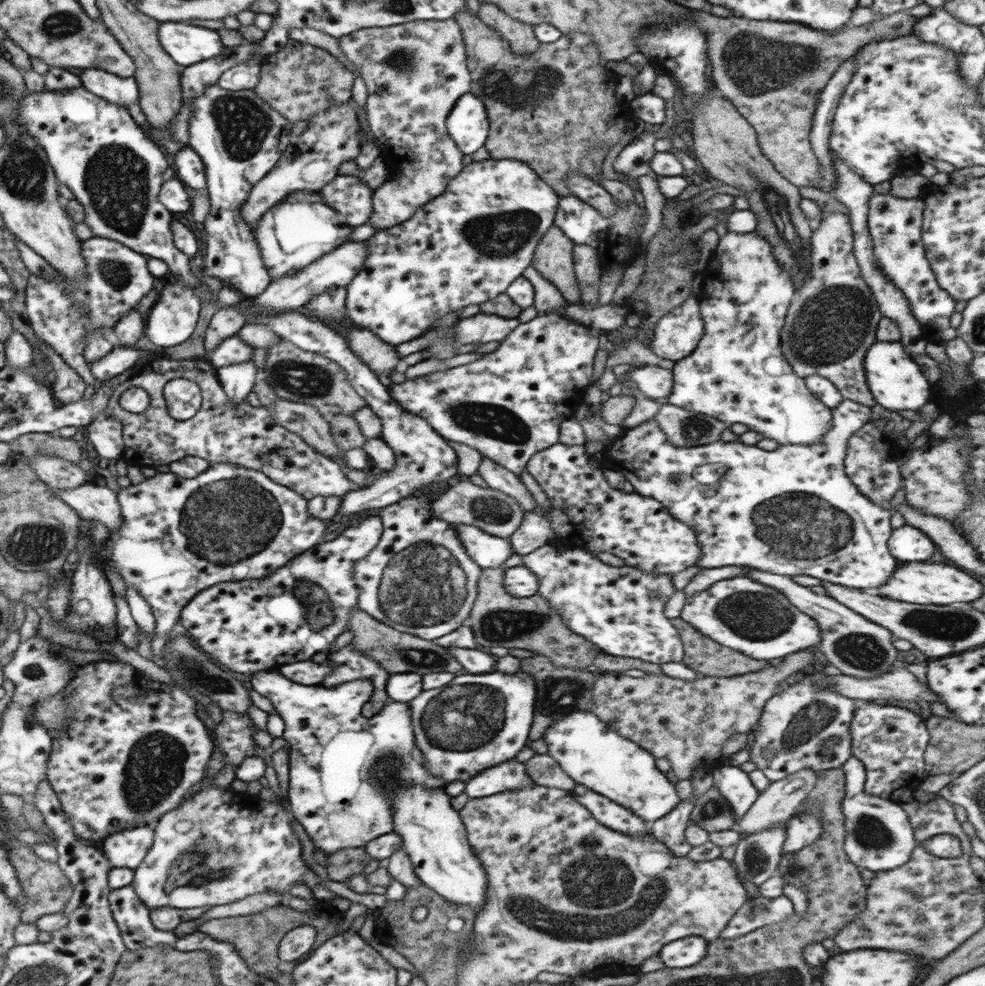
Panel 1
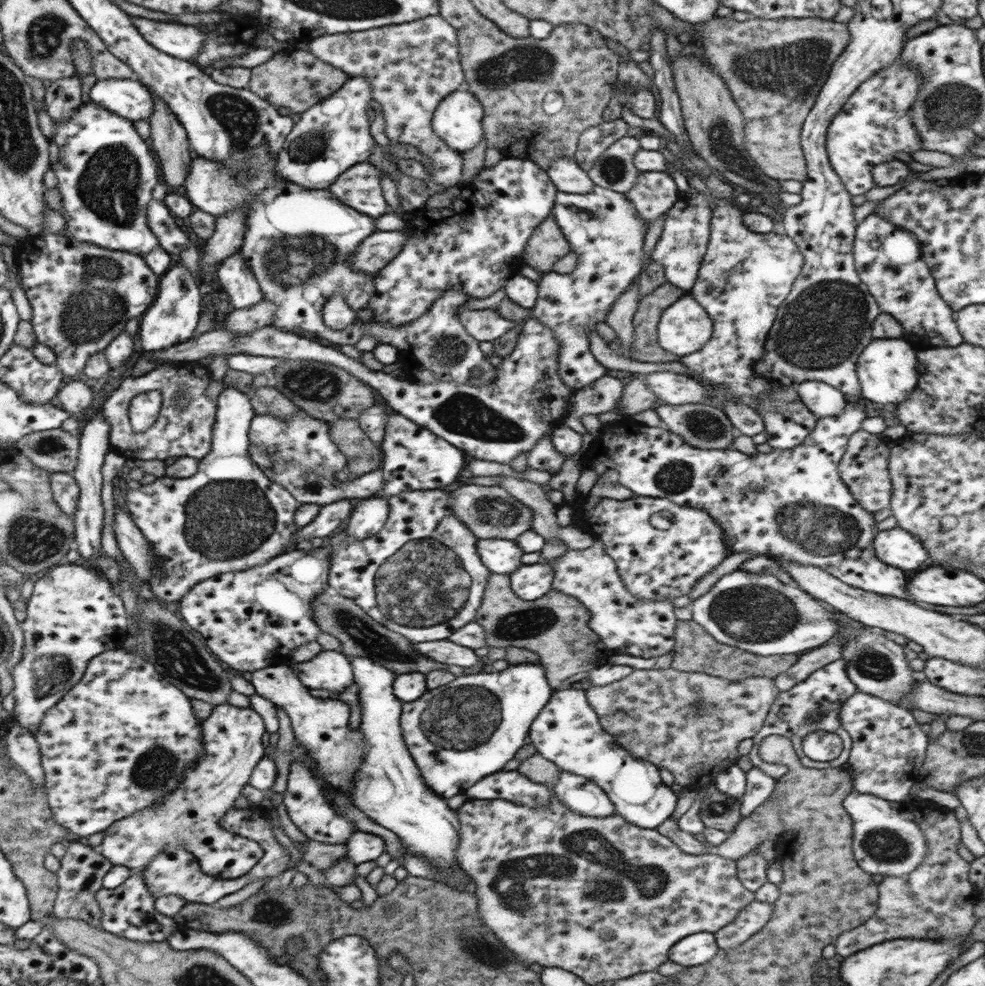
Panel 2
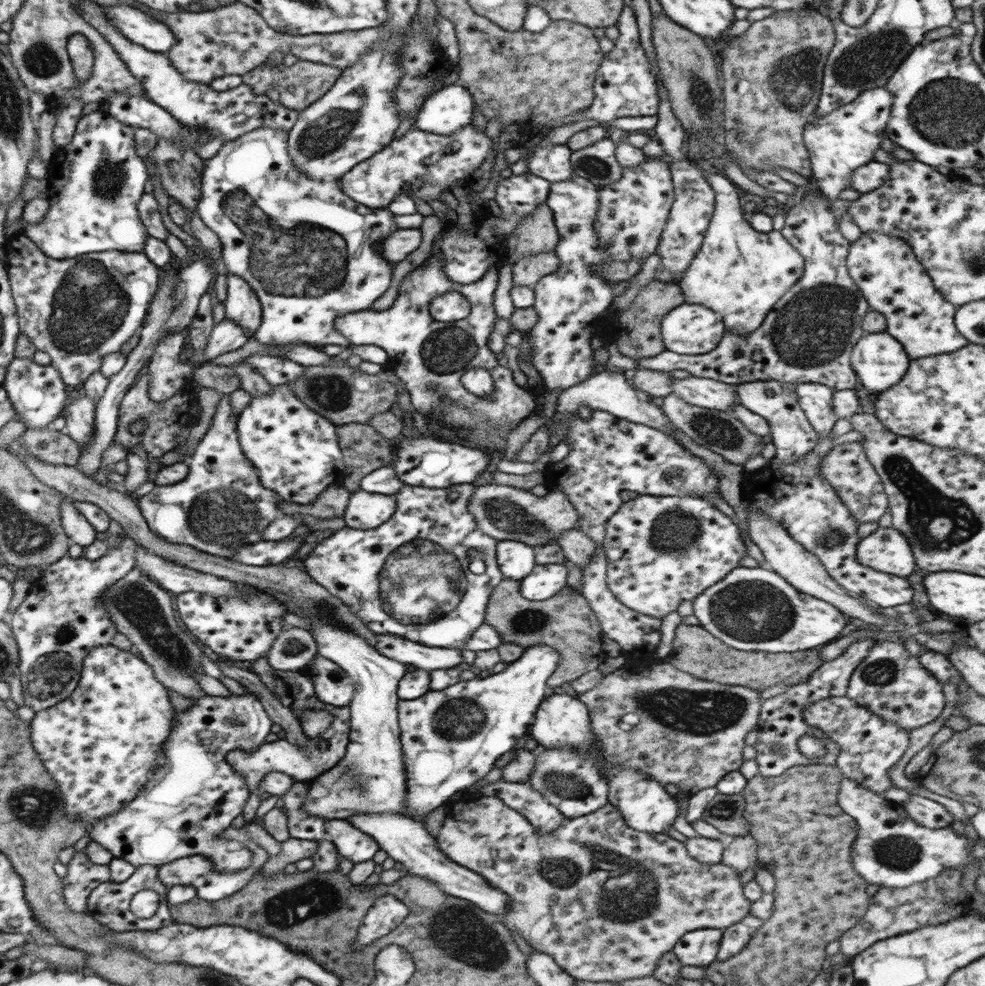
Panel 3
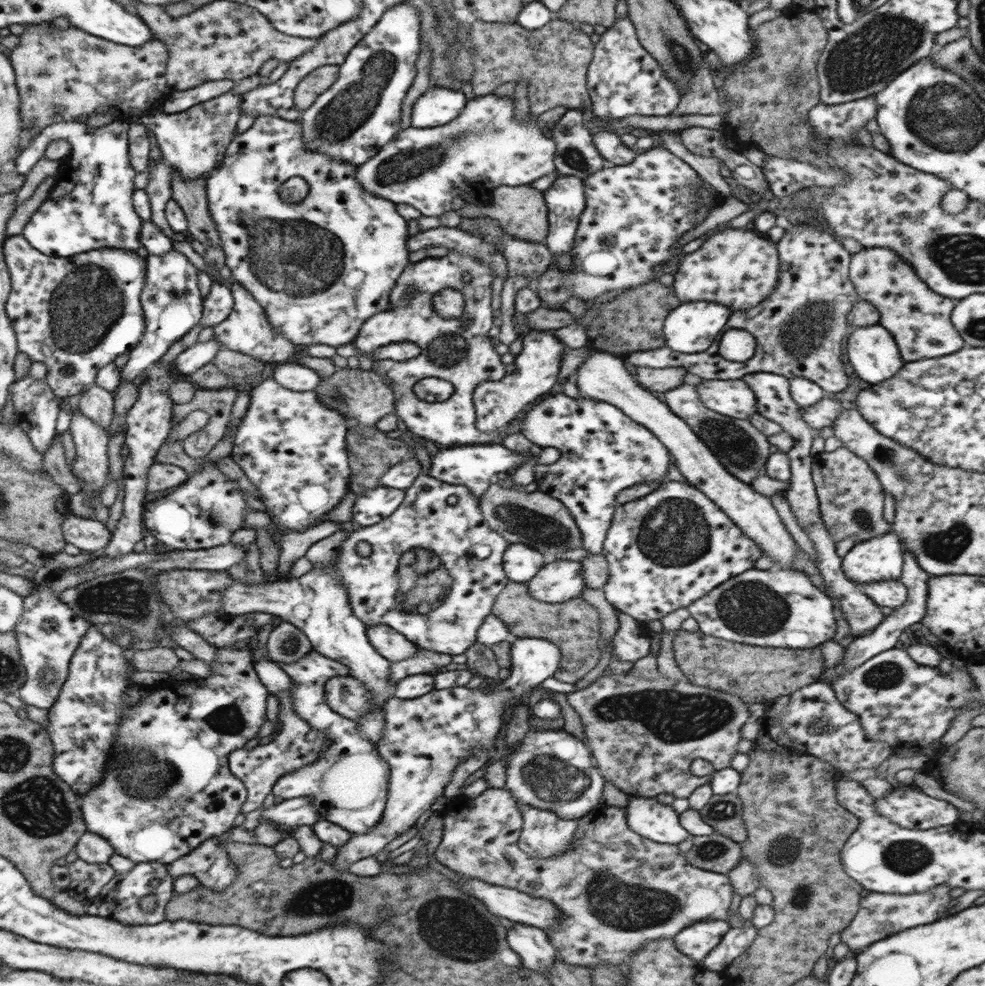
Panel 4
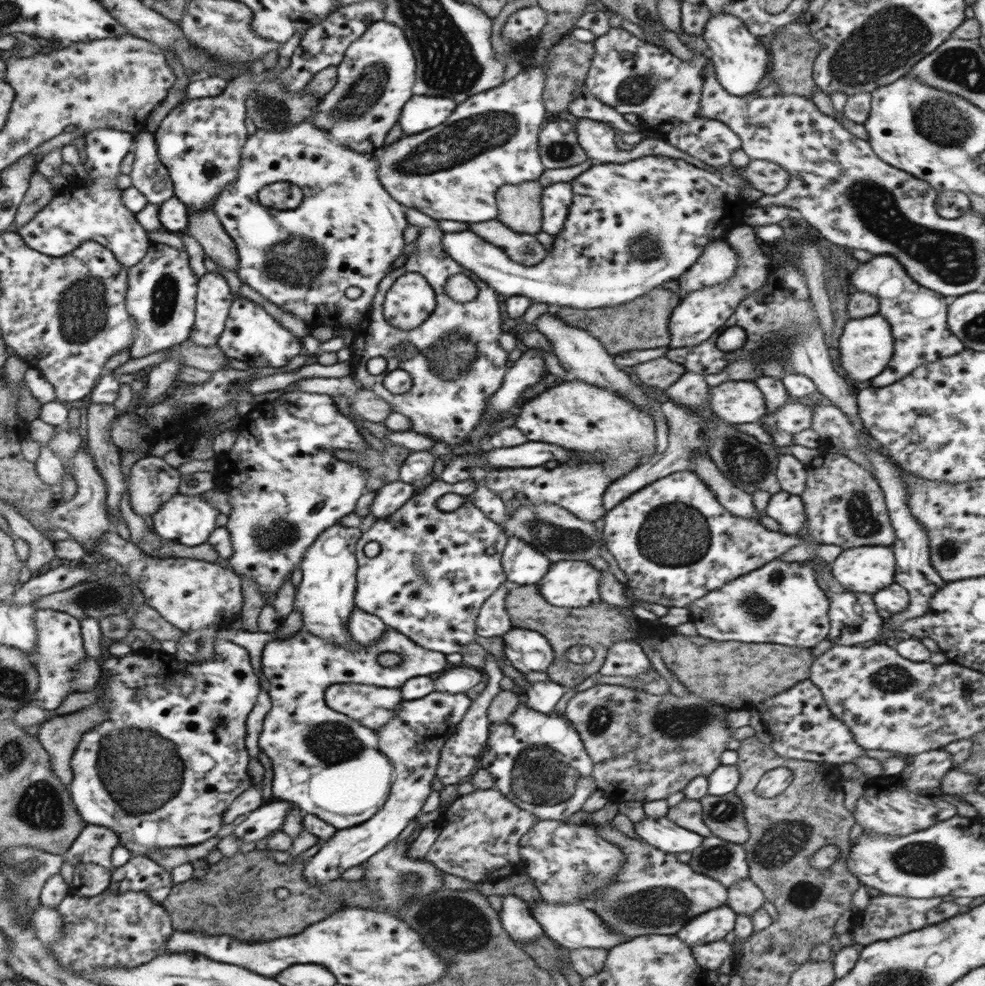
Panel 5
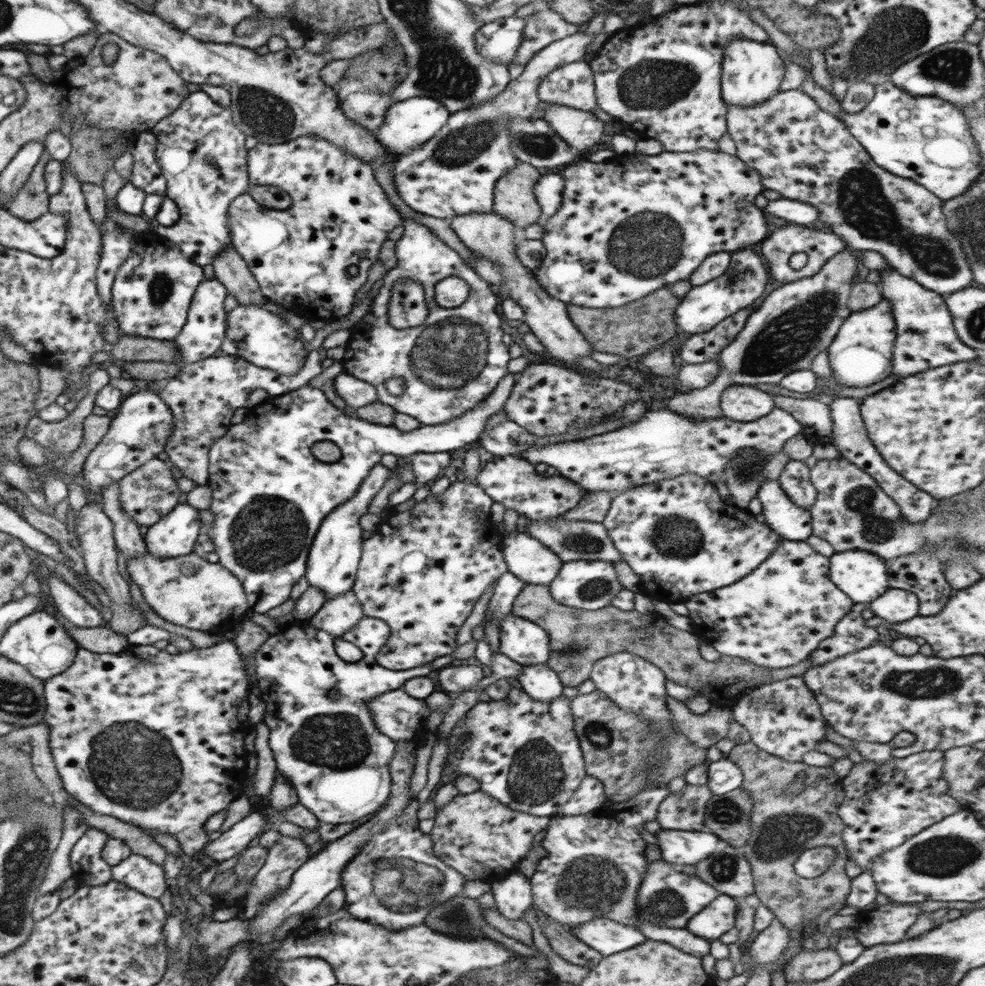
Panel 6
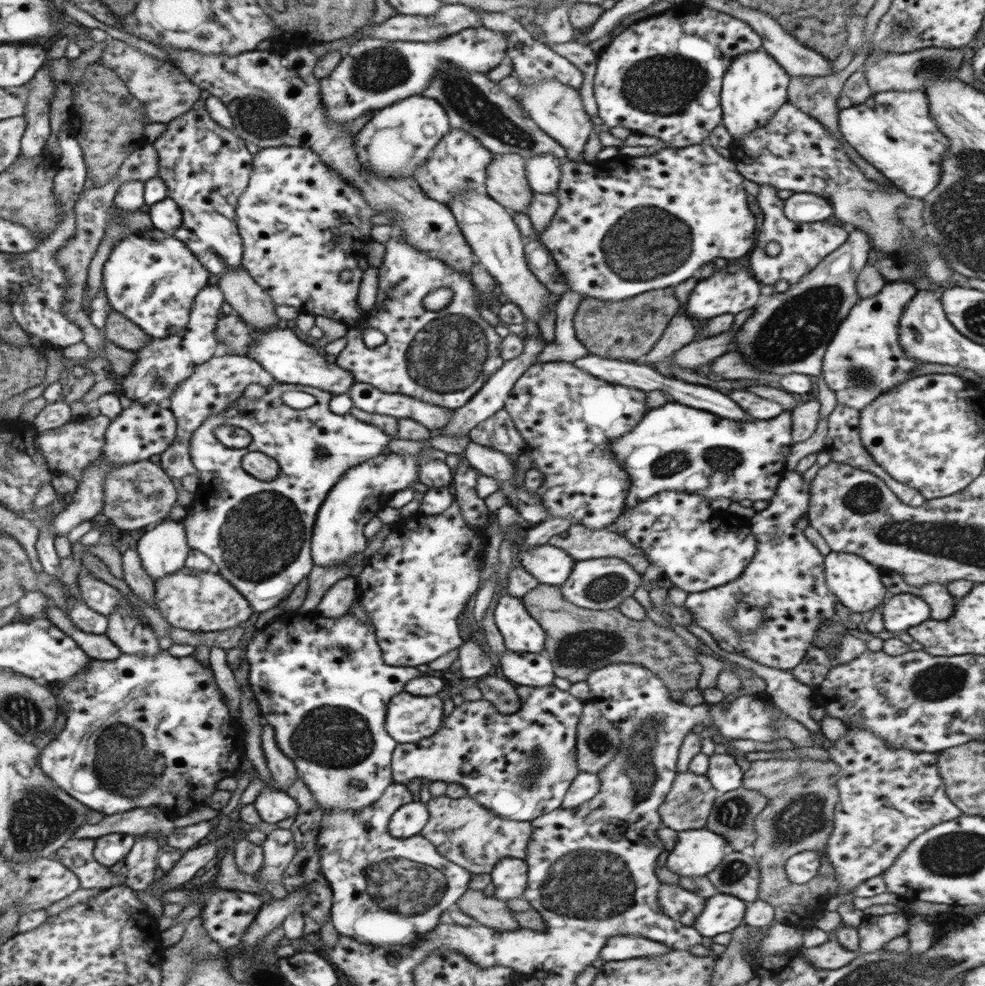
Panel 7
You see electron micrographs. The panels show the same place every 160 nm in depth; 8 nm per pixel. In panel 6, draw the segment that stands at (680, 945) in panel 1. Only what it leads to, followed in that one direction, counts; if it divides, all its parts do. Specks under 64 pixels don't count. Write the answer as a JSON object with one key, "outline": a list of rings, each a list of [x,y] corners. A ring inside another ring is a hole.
{"outline":[[[720,894],[706,908],[694,915],[685,927],[696,936],[713,941],[735,927],[736,911],[737,900]]]}

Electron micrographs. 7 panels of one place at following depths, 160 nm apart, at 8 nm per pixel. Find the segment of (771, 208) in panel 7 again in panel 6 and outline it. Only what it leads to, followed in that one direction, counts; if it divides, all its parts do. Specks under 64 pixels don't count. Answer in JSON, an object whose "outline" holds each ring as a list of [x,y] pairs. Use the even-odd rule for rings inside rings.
{"outline":[[[789,223],[778,228],[776,232],[772,232],[766,240],[762,241],[762,244],[760,244],[760,255],[768,266],[771,280],[790,283],[817,274],[825,266],[826,262],[832,259],[832,256],[836,256],[836,254],[845,250],[846,247],[847,244],[842,238],[838,238],[838,235],[831,232],[822,232],[817,224],[807,226]],[[800,252],[806,253],[808,262],[801,270],[793,270],[789,266],[790,257]]]}

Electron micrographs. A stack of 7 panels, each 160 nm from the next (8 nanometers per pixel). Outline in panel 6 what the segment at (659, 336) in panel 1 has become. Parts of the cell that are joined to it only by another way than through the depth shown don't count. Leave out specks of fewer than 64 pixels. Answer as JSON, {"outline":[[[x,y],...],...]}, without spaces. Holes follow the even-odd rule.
{"outline":[[[752,248],[731,253],[731,256],[730,268],[722,277],[704,285],[692,287],[676,308],[674,319],[678,324],[678,333],[684,337],[708,332],[724,318],[752,305],[765,292],[771,278],[762,256],[754,252]]]}

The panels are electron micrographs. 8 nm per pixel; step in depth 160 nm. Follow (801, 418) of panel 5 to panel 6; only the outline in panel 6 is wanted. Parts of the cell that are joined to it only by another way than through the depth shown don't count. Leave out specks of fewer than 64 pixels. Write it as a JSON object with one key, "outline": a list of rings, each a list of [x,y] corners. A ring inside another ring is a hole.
{"outline":[[[666,406],[662,410],[648,410],[638,422],[631,425],[591,438],[564,441],[542,447],[533,445],[519,456],[533,465],[544,463],[554,466],[559,470],[559,474],[587,491],[612,490],[618,494],[634,486],[652,484],[688,473],[696,474],[714,484],[717,480],[724,479],[723,474],[727,464],[733,458],[737,458],[737,454],[745,448],[755,448],[761,450],[763,454],[774,454],[782,451],[784,444],[800,433],[803,433],[803,426],[787,410],[776,406],[770,414],[752,422],[736,422],[729,418],[709,418],[701,421],[696,417],[685,417],[683,414],[673,412]]]}

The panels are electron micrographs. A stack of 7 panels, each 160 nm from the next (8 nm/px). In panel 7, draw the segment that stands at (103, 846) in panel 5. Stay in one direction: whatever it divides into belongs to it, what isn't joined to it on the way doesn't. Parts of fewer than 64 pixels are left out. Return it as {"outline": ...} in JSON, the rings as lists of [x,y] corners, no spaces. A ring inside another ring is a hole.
{"outline":[[[72,836],[52,858],[73,871],[83,888],[110,888],[114,886],[112,868],[100,865],[94,859],[95,838]]]}

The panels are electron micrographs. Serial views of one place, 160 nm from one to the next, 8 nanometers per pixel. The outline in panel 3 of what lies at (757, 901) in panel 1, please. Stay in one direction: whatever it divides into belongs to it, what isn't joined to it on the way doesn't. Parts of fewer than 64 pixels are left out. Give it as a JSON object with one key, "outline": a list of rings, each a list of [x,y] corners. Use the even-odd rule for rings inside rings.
{"outline":[[[748,915],[735,925],[723,929],[723,937],[717,952],[717,960],[728,960],[744,950],[744,946],[755,936],[756,930],[763,925],[763,921]]]}

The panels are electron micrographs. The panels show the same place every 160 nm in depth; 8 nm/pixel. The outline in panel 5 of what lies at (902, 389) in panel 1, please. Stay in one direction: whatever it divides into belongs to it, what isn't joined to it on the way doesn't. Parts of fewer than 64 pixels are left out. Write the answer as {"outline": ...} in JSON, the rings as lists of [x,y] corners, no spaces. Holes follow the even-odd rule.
{"outline":[[[880,314],[868,318],[850,319],[839,338],[840,364],[848,377],[864,383],[878,377],[887,367],[893,355],[894,337],[889,322]]]}

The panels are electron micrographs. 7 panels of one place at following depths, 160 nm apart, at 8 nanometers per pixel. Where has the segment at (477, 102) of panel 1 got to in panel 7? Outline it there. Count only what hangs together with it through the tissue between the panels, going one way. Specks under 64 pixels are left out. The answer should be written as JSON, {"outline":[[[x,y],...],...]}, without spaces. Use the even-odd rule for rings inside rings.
{"outline":[[[411,96],[377,110],[361,131],[355,134],[355,149],[360,164],[382,178],[412,177],[417,166],[427,162],[438,141],[449,132],[444,107],[433,98]]]}

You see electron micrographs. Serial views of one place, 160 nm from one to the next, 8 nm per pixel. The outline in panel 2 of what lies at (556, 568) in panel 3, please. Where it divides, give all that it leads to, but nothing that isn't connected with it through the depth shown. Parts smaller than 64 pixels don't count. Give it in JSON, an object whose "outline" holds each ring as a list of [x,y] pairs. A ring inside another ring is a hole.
{"outline":[[[542,560],[538,563],[522,565],[509,575],[511,589],[522,600],[536,600],[552,589],[553,566]]]}

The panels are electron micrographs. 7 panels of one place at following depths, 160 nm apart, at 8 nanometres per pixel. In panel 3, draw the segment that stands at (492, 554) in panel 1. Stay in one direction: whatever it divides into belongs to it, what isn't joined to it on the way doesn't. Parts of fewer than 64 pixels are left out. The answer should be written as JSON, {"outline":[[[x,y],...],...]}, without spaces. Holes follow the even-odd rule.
{"outline":[[[500,540],[497,541],[496,548],[497,561],[500,570],[506,579],[520,581],[523,578],[526,578],[528,574],[532,572],[532,569],[537,565],[536,561],[534,561],[537,548],[533,546],[516,540]]]}

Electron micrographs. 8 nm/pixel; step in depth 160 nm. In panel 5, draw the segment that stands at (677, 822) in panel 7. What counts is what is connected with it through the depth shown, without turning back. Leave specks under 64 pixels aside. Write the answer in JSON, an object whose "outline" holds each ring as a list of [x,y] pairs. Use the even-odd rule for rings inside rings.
{"outline":[[[684,798],[676,806],[671,806],[665,817],[700,836],[712,837],[714,835],[703,821],[703,808],[699,800]]]}

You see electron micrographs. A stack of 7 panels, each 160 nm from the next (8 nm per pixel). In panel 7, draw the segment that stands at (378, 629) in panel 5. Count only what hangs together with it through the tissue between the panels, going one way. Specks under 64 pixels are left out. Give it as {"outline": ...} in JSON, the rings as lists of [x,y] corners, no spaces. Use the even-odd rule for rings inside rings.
{"outline":[[[344,577],[336,581],[321,596],[316,610],[328,618],[340,618],[348,614],[350,605],[358,598],[357,577]]]}

